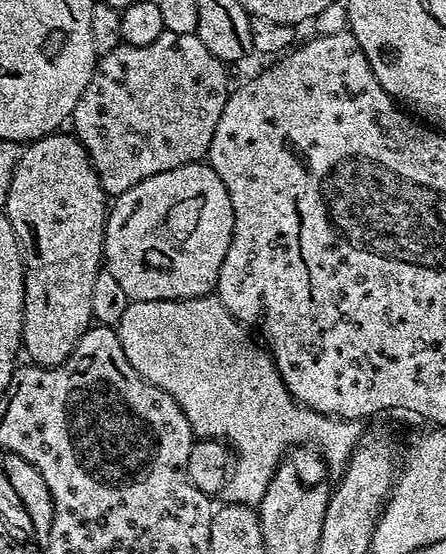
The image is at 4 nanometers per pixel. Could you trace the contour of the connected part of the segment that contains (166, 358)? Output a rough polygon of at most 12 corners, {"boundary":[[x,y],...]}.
{"boundary":[[218,298],[131,301],[132,369],[232,448],[261,503],[306,444],[341,472],[359,424],[288,393]]}

